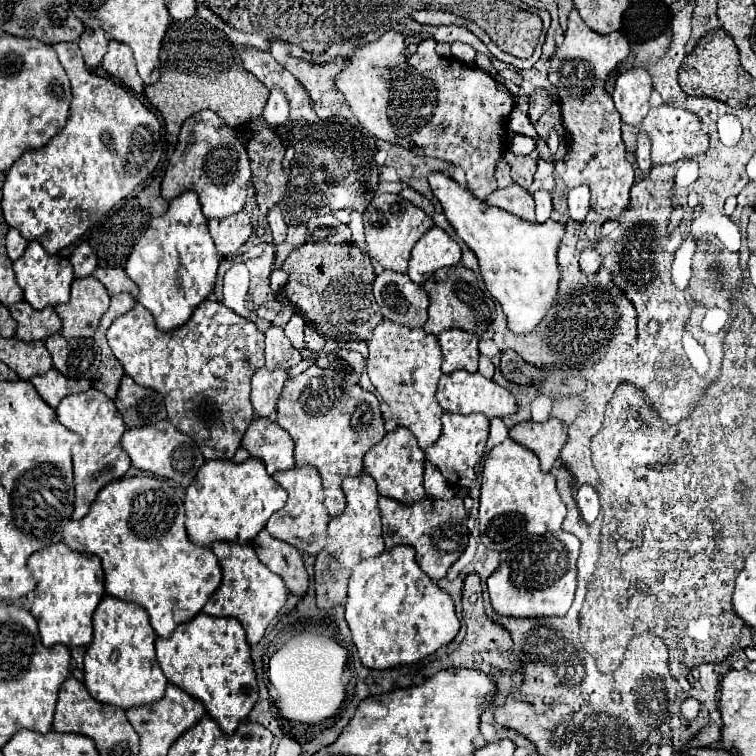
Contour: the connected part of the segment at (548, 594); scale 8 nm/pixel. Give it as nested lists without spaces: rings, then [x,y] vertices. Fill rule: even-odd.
[[[567,530],[529,536],[509,550],[505,562],[489,576],[487,586],[493,608],[503,616],[537,618],[537,616],[563,616],[577,590],[577,558],[579,540]]]

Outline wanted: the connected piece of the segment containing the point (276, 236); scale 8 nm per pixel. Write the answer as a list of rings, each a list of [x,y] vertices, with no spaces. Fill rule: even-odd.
[[[273,208],[269,214],[267,214],[267,220],[269,220],[269,228],[273,232],[273,242],[275,244],[281,244],[287,236],[287,226],[283,222],[283,216],[279,212],[279,208]]]

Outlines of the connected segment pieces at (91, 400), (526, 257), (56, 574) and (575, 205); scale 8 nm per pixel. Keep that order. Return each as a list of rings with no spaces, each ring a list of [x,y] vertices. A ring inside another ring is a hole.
[[[89,388],[87,392],[65,396],[65,400],[61,400],[57,408],[57,416],[65,428],[81,436],[81,442],[73,446],[73,472],[75,472],[73,518],[81,520],[89,512],[97,492],[109,482],[123,478],[131,466],[129,456],[121,448],[121,436],[125,432],[125,424],[123,424],[123,418],[117,414],[113,400],[107,398],[97,388]]]
[[[433,172],[429,176],[429,184],[457,236],[475,252],[483,282],[493,298],[501,304],[509,330],[515,334],[533,332],[557,298],[557,250],[565,228],[553,220],[543,224],[523,222],[501,208],[485,206],[481,200],[473,198],[467,188],[459,186],[453,178],[441,172]]]
[[[57,542],[35,552],[29,558],[27,566],[31,570],[31,576],[35,576],[35,600],[31,614],[39,624],[41,642],[47,648],[51,648],[53,644],[65,644],[69,648],[91,644],[91,616],[105,596],[105,578],[99,558],[73,552],[63,542]]]
[[[585,186],[571,188],[567,194],[567,202],[569,202],[569,218],[573,222],[583,222],[589,212],[589,188]]]

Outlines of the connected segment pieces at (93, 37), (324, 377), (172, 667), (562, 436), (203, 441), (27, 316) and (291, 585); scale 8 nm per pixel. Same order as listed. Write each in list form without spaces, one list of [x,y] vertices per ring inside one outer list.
[[[85,28],[85,32],[81,34],[81,40],[79,40],[79,48],[81,48],[85,64],[89,68],[101,64],[101,60],[105,56],[105,50],[107,50],[107,44],[109,44],[109,40],[105,38],[103,30]]]
[[[309,366],[303,374],[291,376],[277,400],[277,424],[289,432],[295,442],[295,464],[311,464],[321,472],[325,488],[325,508],[329,516],[345,510],[341,482],[345,476],[363,472],[363,456],[385,436],[383,416],[377,396],[347,380],[337,382],[337,372]]]
[[[203,612],[193,622],[181,624],[169,638],[155,640],[157,660],[169,682],[203,702],[207,714],[225,734],[233,734],[257,702],[257,680],[251,648],[239,620],[213,618]]]
[[[557,418],[547,422],[519,422],[509,430],[509,436],[521,446],[533,450],[541,460],[541,470],[549,472],[567,440],[565,424]]]
[[[205,300],[197,306],[191,320],[171,332],[161,332],[155,326],[153,316],[141,306],[135,304],[133,310],[129,310],[125,316],[117,318],[109,332],[107,332],[109,346],[115,354],[115,358],[121,362],[123,370],[139,384],[151,390],[157,390],[165,398],[165,408],[169,414],[169,422],[179,430],[187,432],[197,446],[201,448],[201,454],[207,460],[231,460],[237,452],[243,434],[247,432],[247,426],[255,418],[249,392],[251,392],[251,376],[265,366],[265,334],[257,330],[257,326],[243,316],[235,314],[221,302]]]
[[[17,302],[9,306],[11,316],[17,320],[17,338],[23,342],[47,340],[61,330],[61,318],[51,306],[43,310],[33,310],[27,302]]]
[[[261,530],[257,538],[251,542],[259,560],[277,576],[283,578],[287,590],[295,596],[303,596],[307,592],[309,576],[303,566],[303,558],[299,550],[287,542],[281,542],[269,536],[267,530]]]

